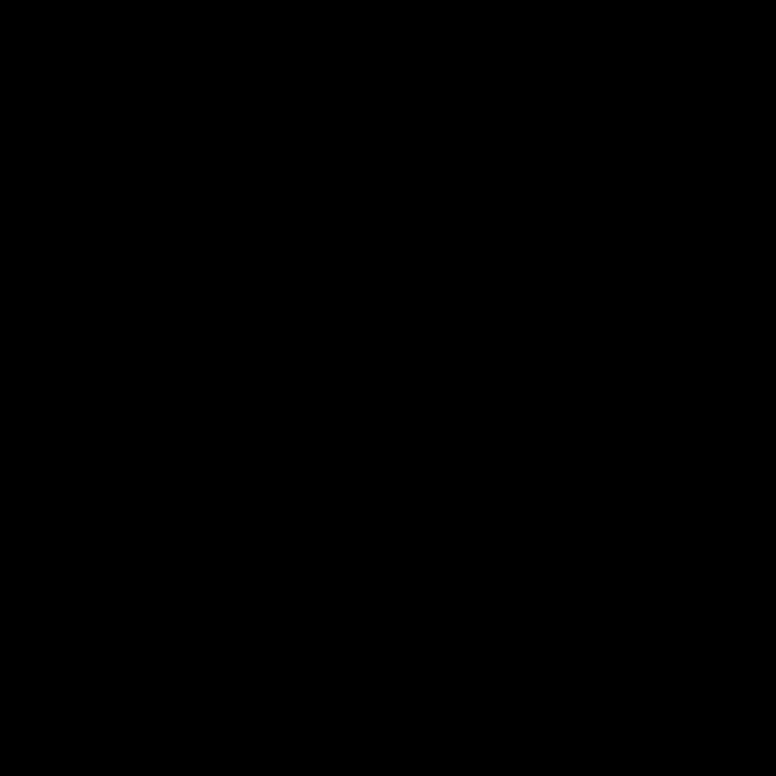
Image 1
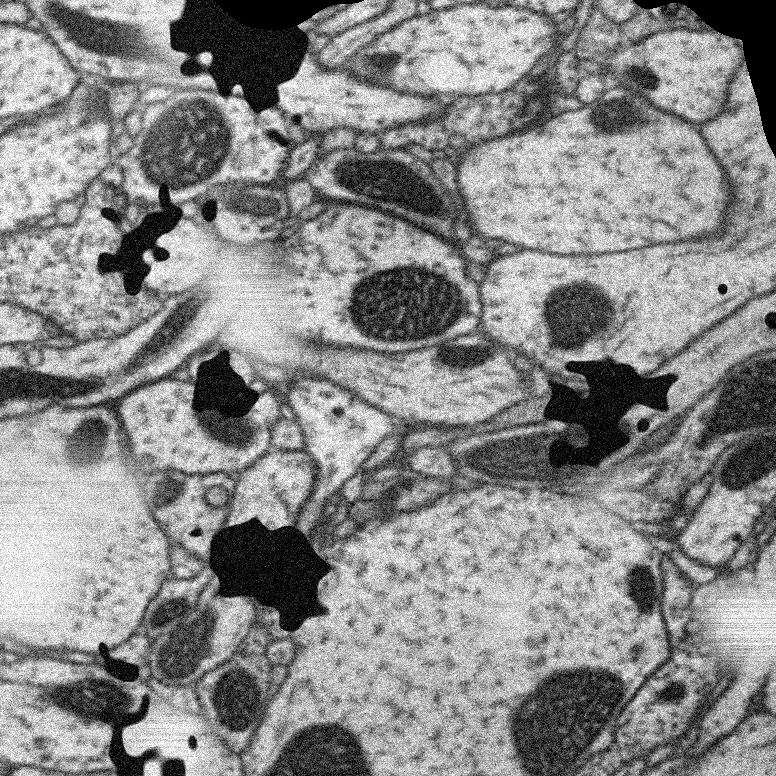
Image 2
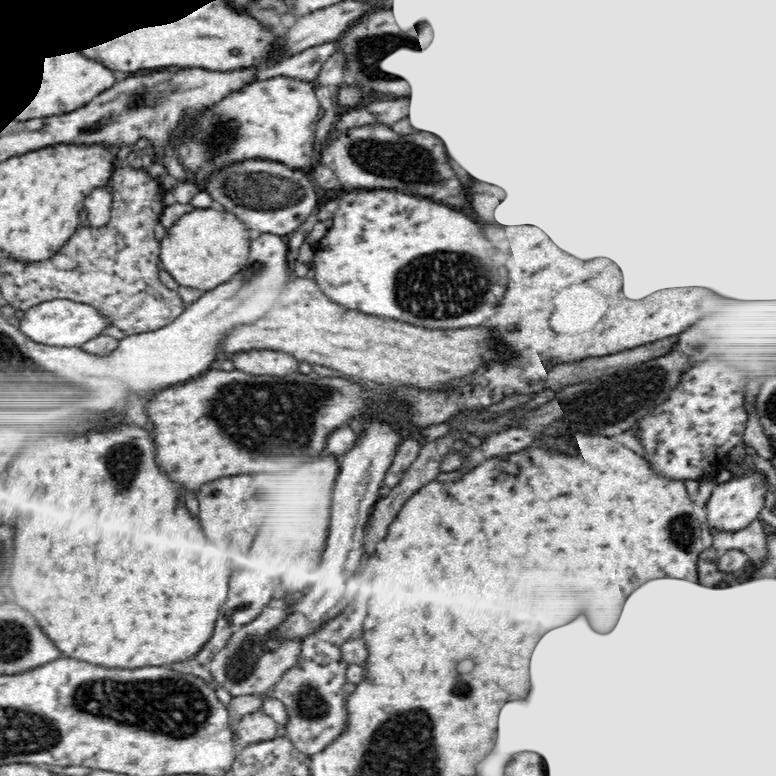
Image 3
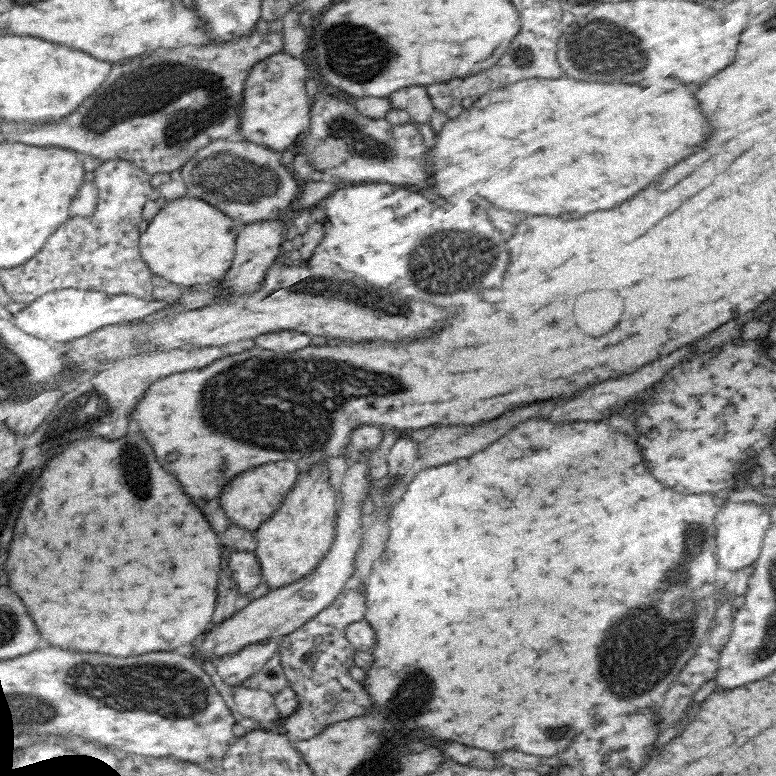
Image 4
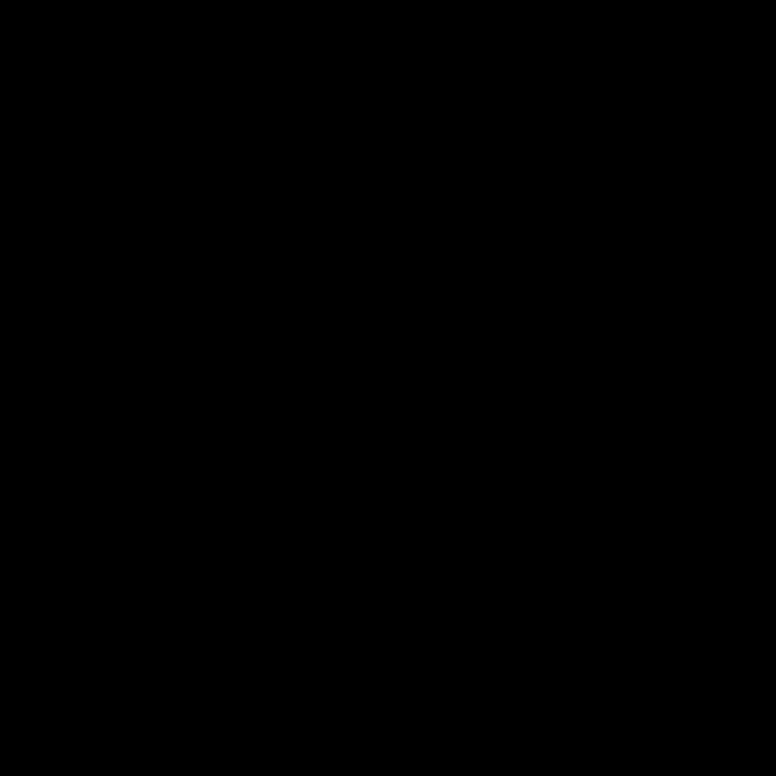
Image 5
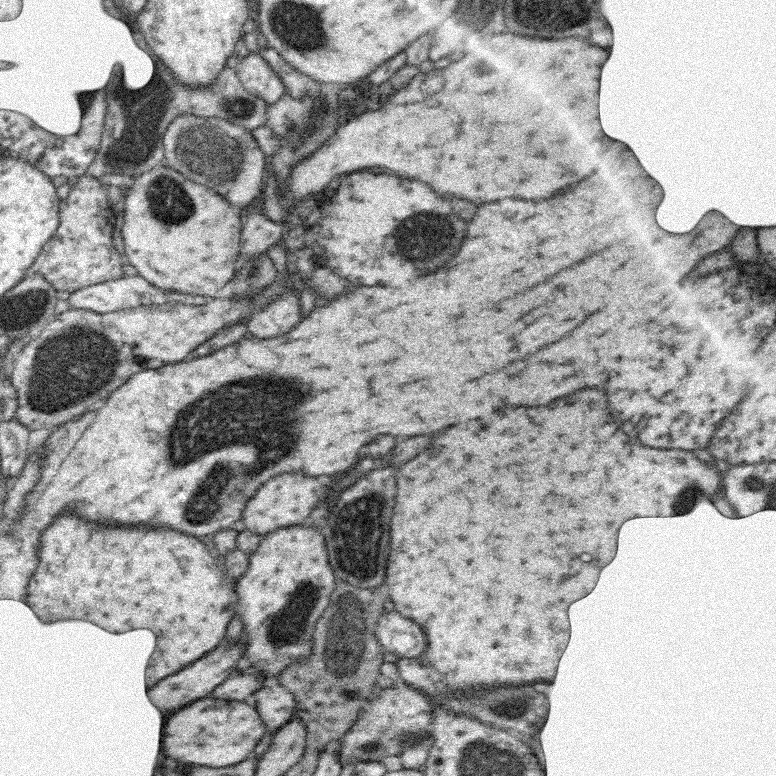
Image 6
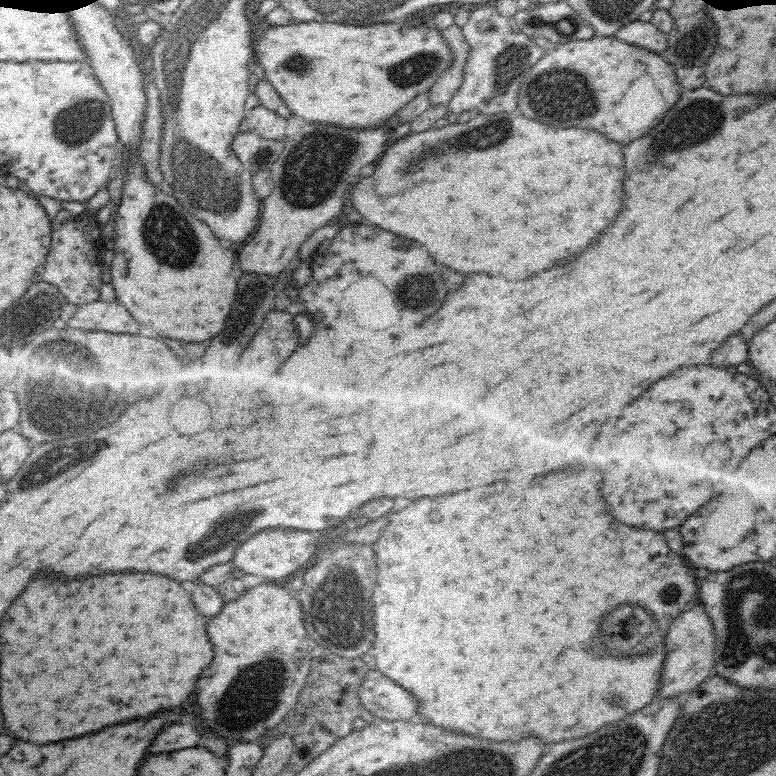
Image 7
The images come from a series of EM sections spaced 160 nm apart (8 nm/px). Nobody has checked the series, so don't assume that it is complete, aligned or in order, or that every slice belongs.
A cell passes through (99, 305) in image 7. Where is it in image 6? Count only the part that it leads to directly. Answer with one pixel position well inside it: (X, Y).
(127, 292)

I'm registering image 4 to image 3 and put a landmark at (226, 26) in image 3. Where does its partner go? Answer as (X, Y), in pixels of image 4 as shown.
(218, 22)

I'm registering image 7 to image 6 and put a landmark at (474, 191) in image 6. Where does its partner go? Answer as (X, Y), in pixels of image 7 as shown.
(475, 260)

